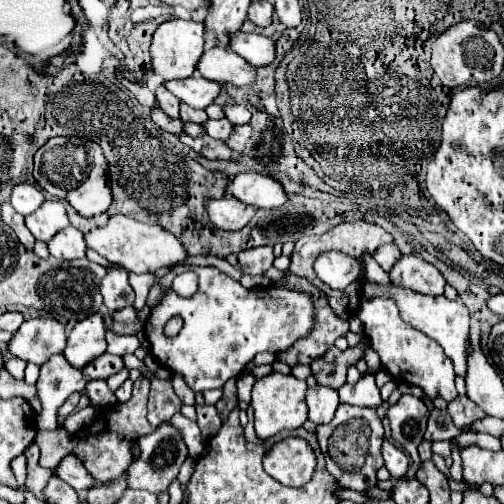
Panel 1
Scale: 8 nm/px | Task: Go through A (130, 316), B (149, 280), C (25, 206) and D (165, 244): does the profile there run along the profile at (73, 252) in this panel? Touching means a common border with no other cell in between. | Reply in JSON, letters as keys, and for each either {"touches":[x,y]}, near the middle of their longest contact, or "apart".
{"A":"apart","B":"apart","C":"apart","D":{"touches":[84,241]}}

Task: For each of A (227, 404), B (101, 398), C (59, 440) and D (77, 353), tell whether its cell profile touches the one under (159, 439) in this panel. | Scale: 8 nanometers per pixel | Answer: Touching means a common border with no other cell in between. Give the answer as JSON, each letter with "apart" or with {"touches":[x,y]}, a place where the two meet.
{"A":"apart","B":"apart","C":{"touches":[146,434]},"D":"apart"}

